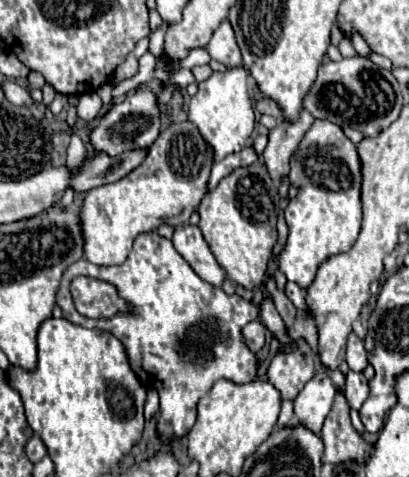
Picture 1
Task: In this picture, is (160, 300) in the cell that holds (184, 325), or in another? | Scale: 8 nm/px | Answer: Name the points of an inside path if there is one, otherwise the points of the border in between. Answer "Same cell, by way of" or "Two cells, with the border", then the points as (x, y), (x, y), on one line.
Same cell, by way of (168, 313)

